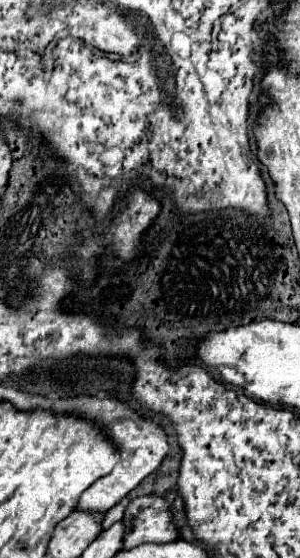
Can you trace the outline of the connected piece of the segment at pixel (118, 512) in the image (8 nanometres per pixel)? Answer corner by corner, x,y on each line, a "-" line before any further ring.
124,499
122,503
118,503
118,505
114,505
106,515
104,515
104,521
102,521
102,525
104,525
104,529
108,529
110,525
114,525
116,521
120,521
122,517
124,517
124,511
126,511
126,505
128,505
128,499

